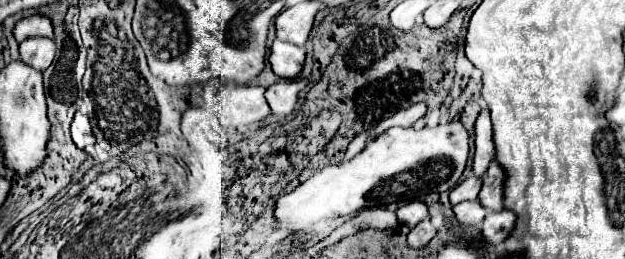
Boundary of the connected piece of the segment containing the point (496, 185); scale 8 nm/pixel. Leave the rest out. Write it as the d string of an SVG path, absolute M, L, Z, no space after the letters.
M491 162L487 172L483 174L483 188L479 192L479 200L485 208L489 210L503 210L503 186L505 186L505 180L507 180L507 174L505 170L501 168L499 162Z

